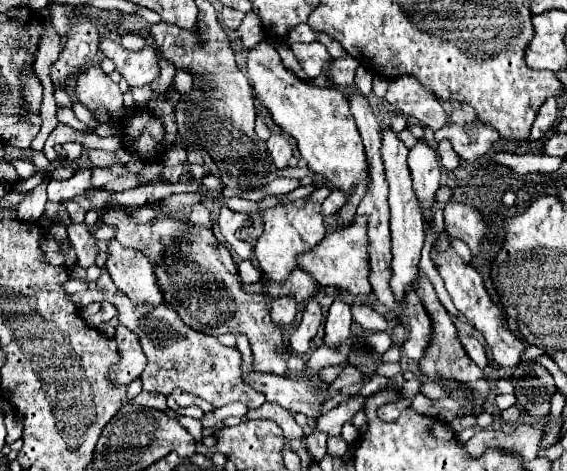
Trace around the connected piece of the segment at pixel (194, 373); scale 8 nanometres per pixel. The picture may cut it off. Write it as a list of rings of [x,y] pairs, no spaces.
[[[101,271],[93,290],[71,294],[68,300],[79,309],[93,302],[107,301],[115,305],[119,323],[129,331],[135,331],[135,335],[139,335],[139,343],[147,357],[147,365],[141,373],[143,391],[157,391],[167,397],[175,389],[179,389],[183,393],[193,393],[215,407],[223,407],[231,402],[239,402],[247,407],[261,407],[265,402],[262,393],[256,392],[244,382],[241,372],[241,353],[237,349],[221,345],[211,335],[193,331],[167,305],[143,307],[143,303],[131,303],[131,299],[113,285],[107,271]]]

